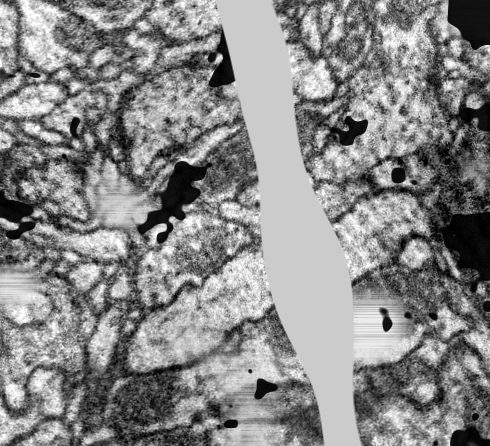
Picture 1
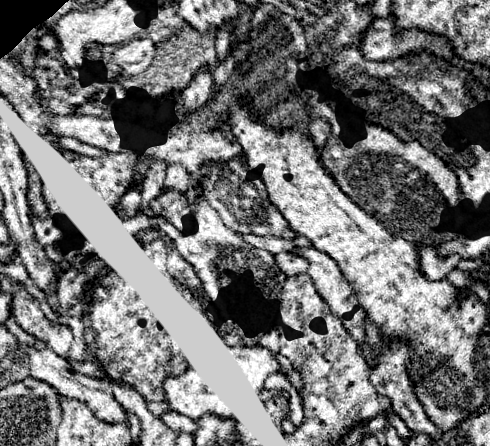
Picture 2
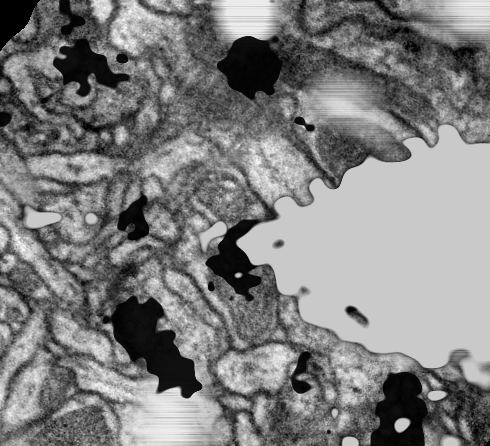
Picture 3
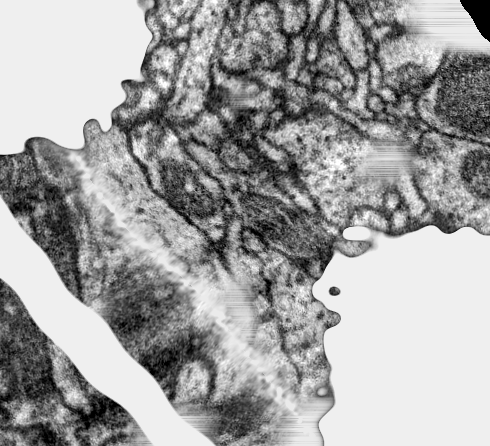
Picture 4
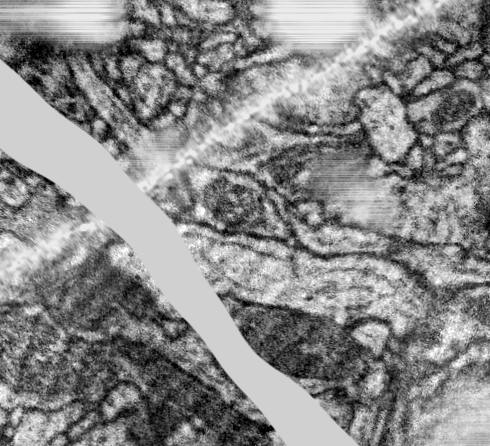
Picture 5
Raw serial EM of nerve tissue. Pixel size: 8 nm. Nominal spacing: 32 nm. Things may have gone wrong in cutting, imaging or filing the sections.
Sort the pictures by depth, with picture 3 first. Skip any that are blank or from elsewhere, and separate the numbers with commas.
3, 2, 5, 4, 1

